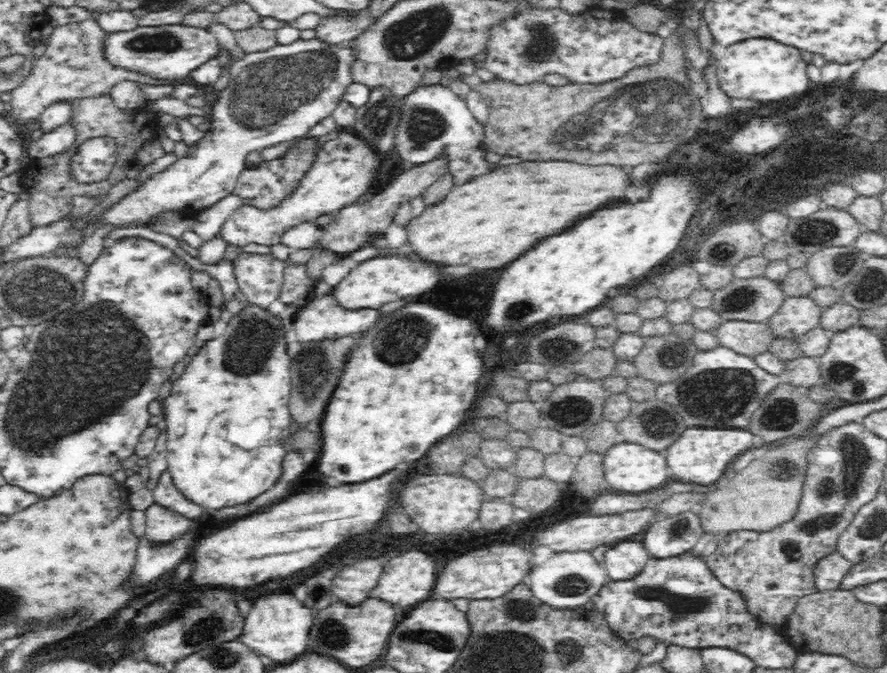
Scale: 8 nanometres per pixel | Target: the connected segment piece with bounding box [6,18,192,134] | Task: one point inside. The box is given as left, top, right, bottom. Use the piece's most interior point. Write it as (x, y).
(75, 66)

